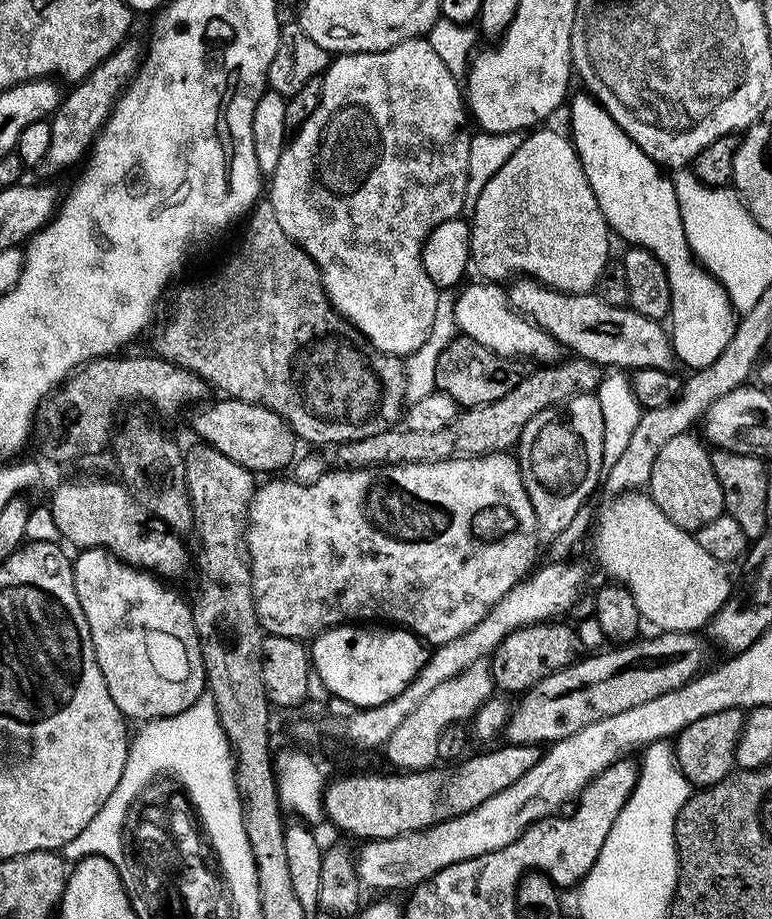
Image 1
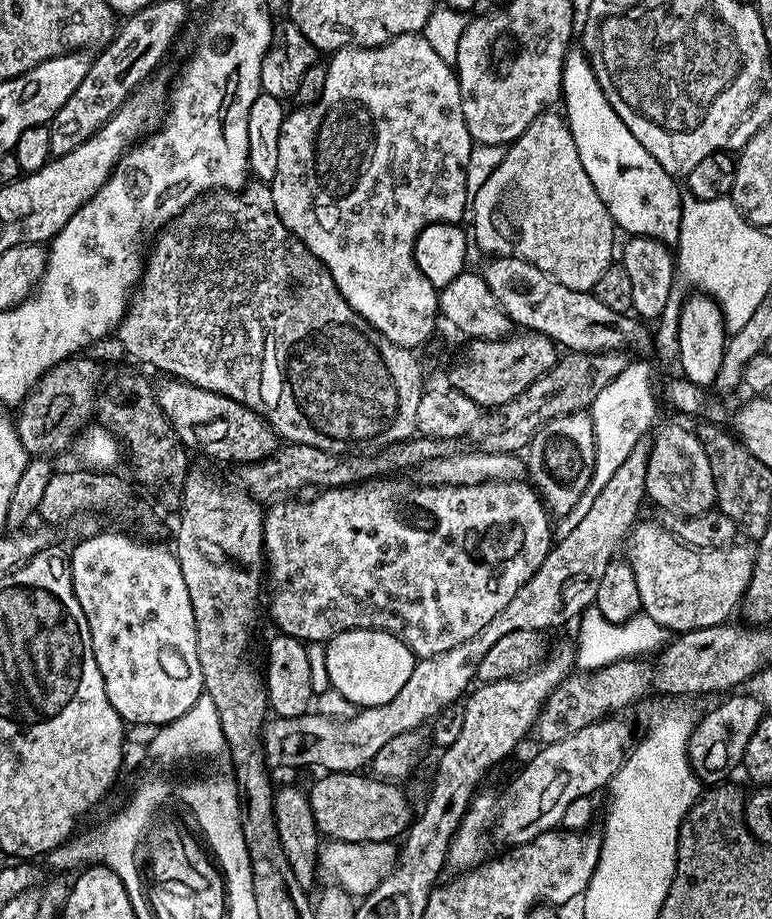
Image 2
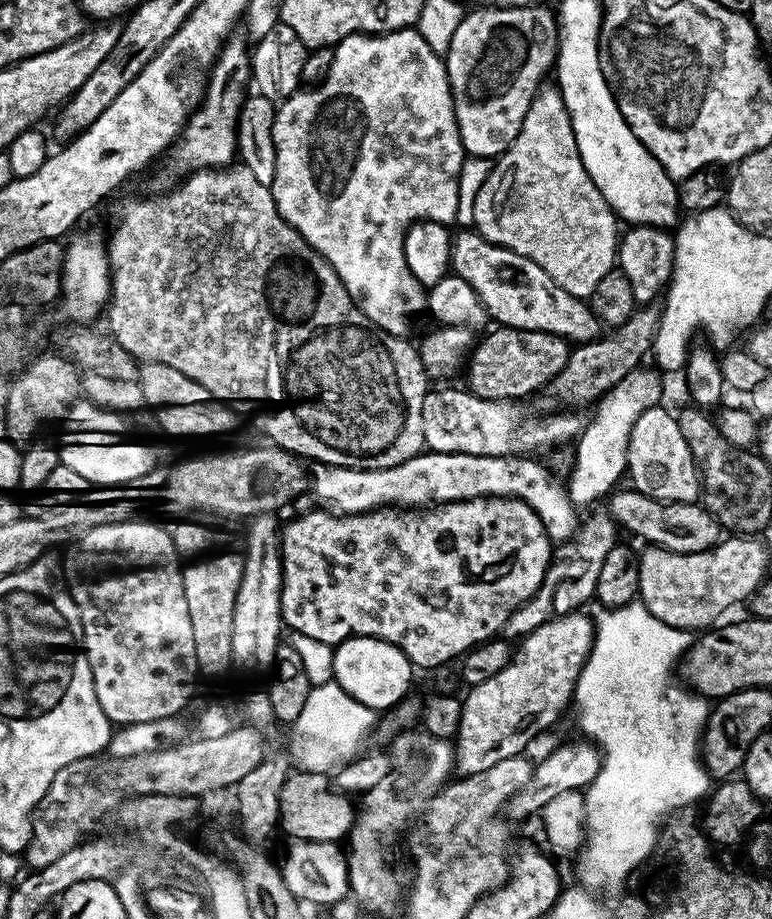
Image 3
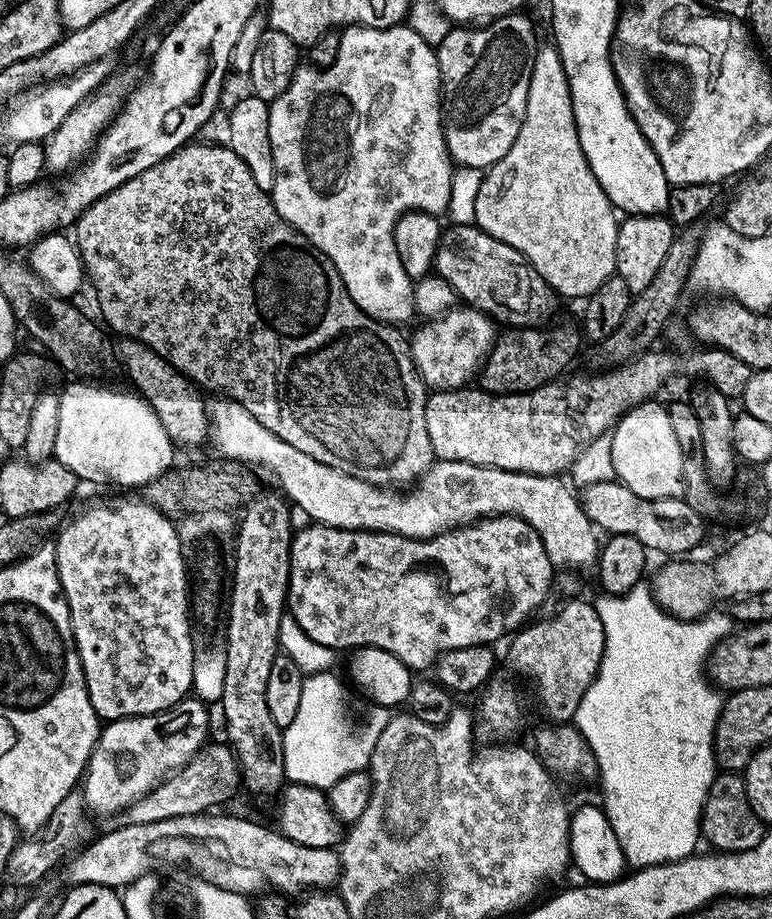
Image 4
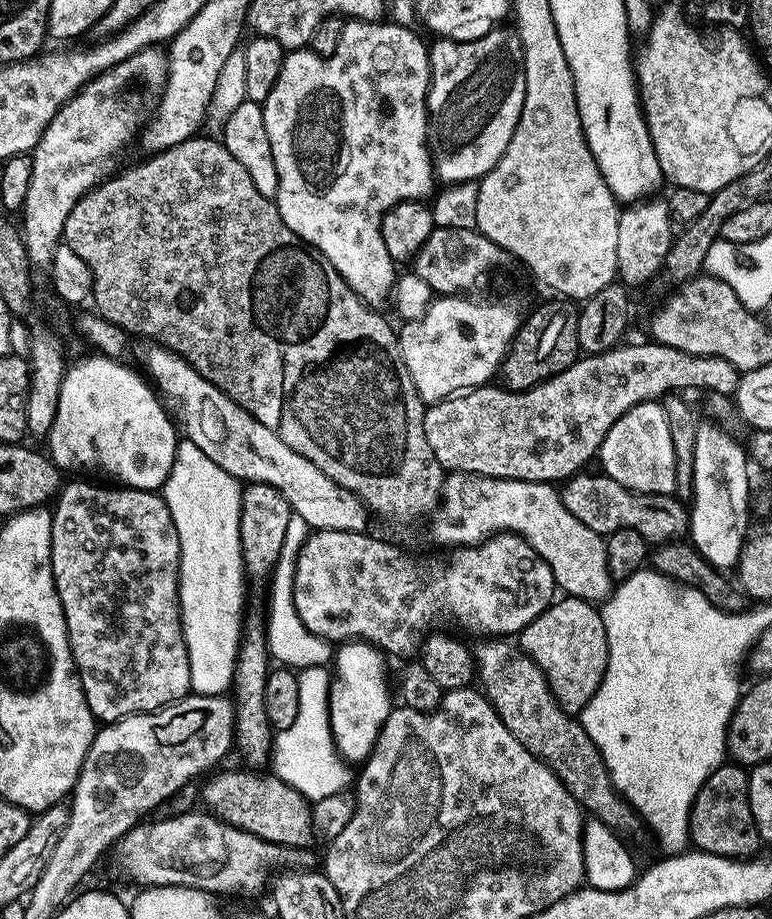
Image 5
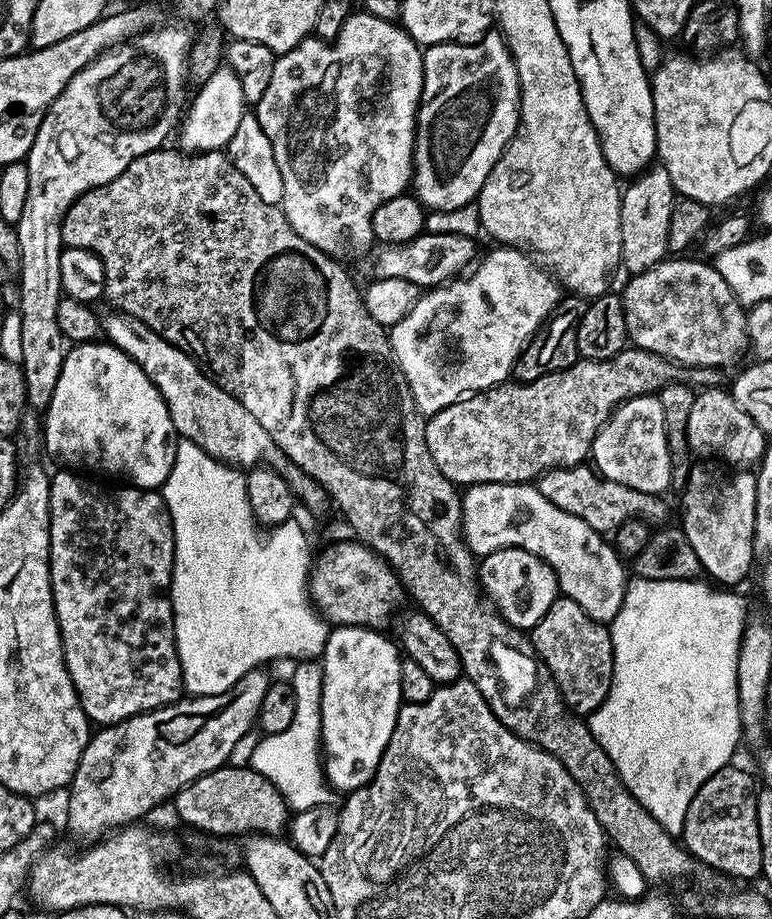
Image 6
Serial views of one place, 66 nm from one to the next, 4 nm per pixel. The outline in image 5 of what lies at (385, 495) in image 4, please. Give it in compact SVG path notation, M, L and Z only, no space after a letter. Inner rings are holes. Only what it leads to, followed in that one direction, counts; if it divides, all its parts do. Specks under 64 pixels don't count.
M156 346L153 349L148 368L152 371L151 379L155 387L180 407L180 416L184 419L183 435L194 442L194 446L198 446L198 450L202 450L210 462L222 466L226 474L235 476L241 482L274 486L282 498L290 502L293 513L308 524L309 529L362 532L369 527L370 512L364 503L352 492L338 486L338 482L326 478L326 474L322 474L322 470L318 470L310 458L302 458L302 454L290 450L290 446L282 442L277 429L262 426L262 422L255 420L245 408L238 406L238 402L198 375L169 348ZM448 472L444 478L444 489L440 491L439 505L431 513L431 520L433 538L447 546L480 544L500 532L513 532L515 536L521 536L550 566L561 593L589 602L603 602L614 591L614 581L606 562L605 537L590 530L590 526L578 522L578 518L566 510L559 491L551 483L539 484L533 480L507 480L469 472Z

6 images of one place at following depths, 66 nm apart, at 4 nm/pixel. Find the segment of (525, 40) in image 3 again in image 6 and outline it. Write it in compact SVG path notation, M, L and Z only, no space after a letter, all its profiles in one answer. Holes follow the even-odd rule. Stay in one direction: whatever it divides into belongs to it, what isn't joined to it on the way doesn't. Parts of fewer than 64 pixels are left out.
M490 30L473 44L429 44L423 49L424 53L424 81L422 82L422 94L420 95L420 108L416 112L416 145L412 151L412 182L411 191L425 209L433 212L442 210L456 210L462 206L473 203L479 197L482 186L490 174L490 170L498 162L500 155L504 153L504 147L512 141L512 135L520 124L520 83L516 63L510 54L508 44L499 31Z

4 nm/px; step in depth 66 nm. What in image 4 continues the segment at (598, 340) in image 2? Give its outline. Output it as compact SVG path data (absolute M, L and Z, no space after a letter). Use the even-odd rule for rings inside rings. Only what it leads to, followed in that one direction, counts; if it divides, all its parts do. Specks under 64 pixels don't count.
M453 223L451 227L445 227L440 233L440 245L436 251L434 265L435 275L442 277L465 305L487 314L493 321L501 320L504 326L514 328L543 325L547 321L544 319L555 310L558 296L542 278L542 274L534 270L532 263L521 252L514 250L514 246L506 246L506 242L498 242L498 238L486 234L475 224Z

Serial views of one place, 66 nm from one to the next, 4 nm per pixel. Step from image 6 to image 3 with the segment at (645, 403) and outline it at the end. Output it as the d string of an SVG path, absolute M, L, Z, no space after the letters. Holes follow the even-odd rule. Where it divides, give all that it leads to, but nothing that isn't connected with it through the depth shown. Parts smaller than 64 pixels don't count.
M657 406L646 410L633 426L628 442L627 479L632 479L631 487L637 492L645 492L655 500L667 500L668 502L682 502L694 504L701 499L700 470L696 459L692 456L690 446L686 438L682 438L682 430L678 426L675 415L667 412L664 406Z

